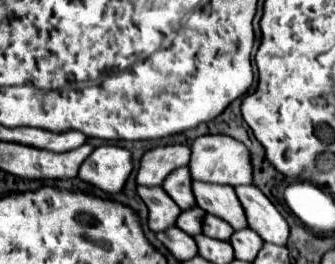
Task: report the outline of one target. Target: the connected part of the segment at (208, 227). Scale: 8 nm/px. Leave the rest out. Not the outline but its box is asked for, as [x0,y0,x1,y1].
[202,216,234,240]

